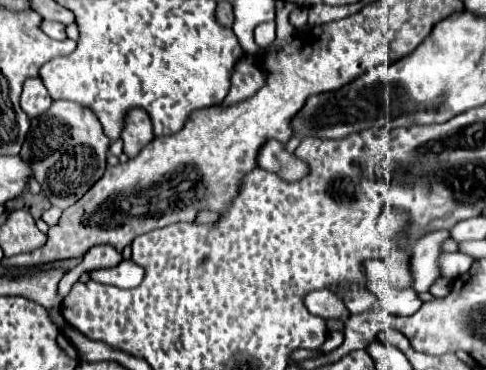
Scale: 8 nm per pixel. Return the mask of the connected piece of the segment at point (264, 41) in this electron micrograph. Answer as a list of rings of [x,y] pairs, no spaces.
[[[260,23],[260,25],[256,27],[254,35],[256,35],[256,45],[258,45],[260,49],[266,49],[266,47],[272,45],[272,41],[274,41],[274,37],[276,37],[276,25],[274,25],[274,23]]]

